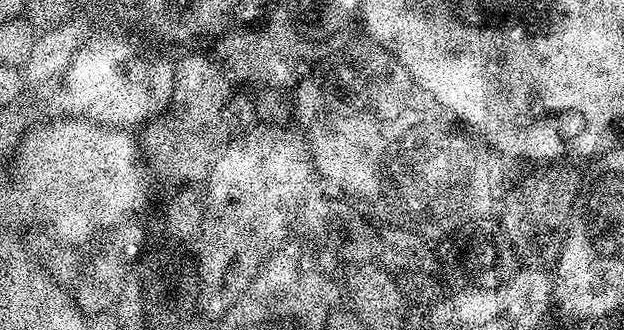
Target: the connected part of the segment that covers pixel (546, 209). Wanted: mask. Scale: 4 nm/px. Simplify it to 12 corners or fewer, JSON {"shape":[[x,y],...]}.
{"shape":[[543,164],[497,221],[527,268],[558,262],[580,171]]}

